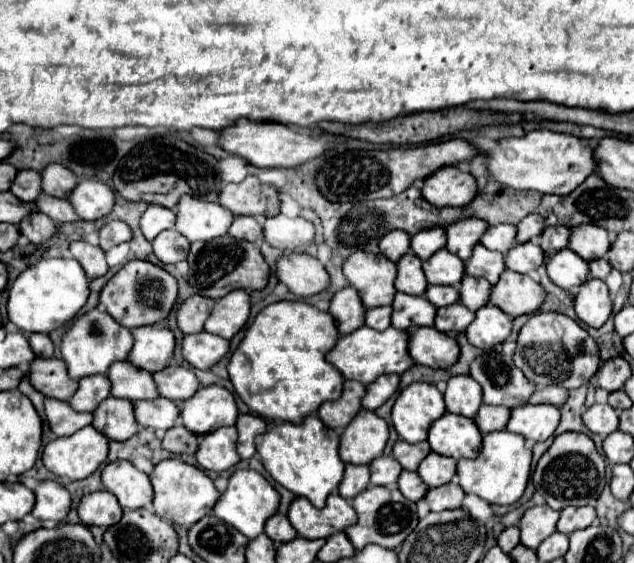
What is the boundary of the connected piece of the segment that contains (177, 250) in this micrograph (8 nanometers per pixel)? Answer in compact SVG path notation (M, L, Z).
M164 230L160 232L154 240L154 254L162 264L174 264L180 260L186 260L188 254L188 240L182 238L182 234L178 234L176 230Z

